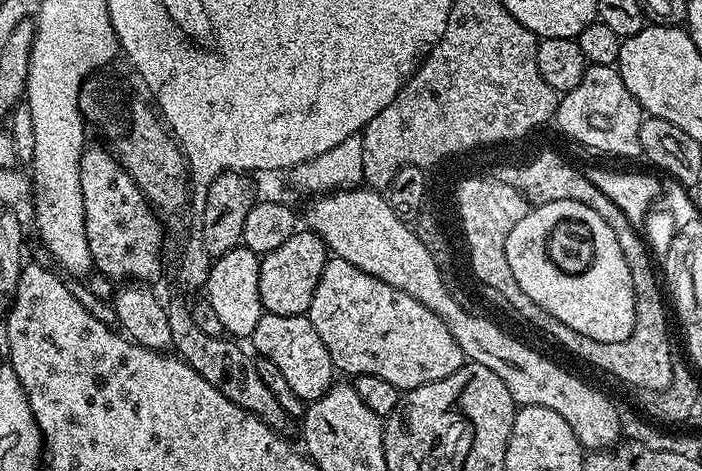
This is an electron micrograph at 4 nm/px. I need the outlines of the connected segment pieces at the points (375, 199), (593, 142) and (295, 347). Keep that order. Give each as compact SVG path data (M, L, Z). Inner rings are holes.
M357 186L326 192L317 195L313 200L316 201L313 202L312 209L308 212L307 227L322 237L329 253L350 262L350 266L358 266L358 270L410 294L415 300L422 302L430 310L434 310L434 314L438 314L442 318L442 322L446 322L450 334L454 334L454 342L458 342L465 357L471 363L481 364L494 370L494 374L498 374L498 378L502 378L502 382L506 382L506 390L510 390L517 405L537 404L538 406L546 406L557 414L562 414L562 418L566 418L566 422L570 422L570 430L574 430L578 442L586 450L608 450L621 439L621 437L619 438L622 436L621 413L602 393L595 392L586 381L579 380L579 375L575 371L572 371L569 376L564 376L560 372L561 365L556 365L550 357L535 352L530 345L523 344L518 337L511 336L506 329L499 328L494 321L487 320L484 316L478 316L475 311L470 313L461 311L460 306L453 304L453 300L449 300L449 291L446 290L446 285L442 282L442 274L439 272L430 250L419 240L415 231L410 227L409 221L388 205L387 195L381 194L374 188Z
M589 64L582 82L574 90L559 97L554 124L566 135L596 152L609 152L612 156L637 156L640 151L640 121L642 109L634 94L626 90L619 67Z
M265 312L258 318L258 326L254 326L250 343L256 347L257 357L270 358L270 362L278 366L278 371L284 375L290 390L294 390L298 398L311 402L322 398L322 394L326 394L326 390L332 388L334 383L332 359L322 338L318 338L318 330L314 330L307 315L287 316Z

